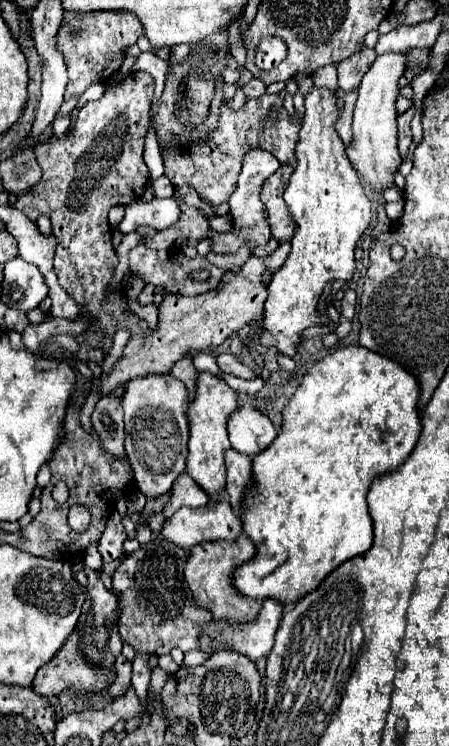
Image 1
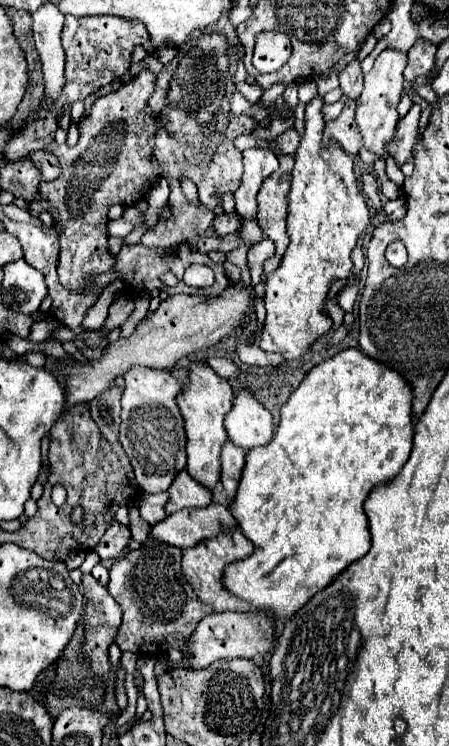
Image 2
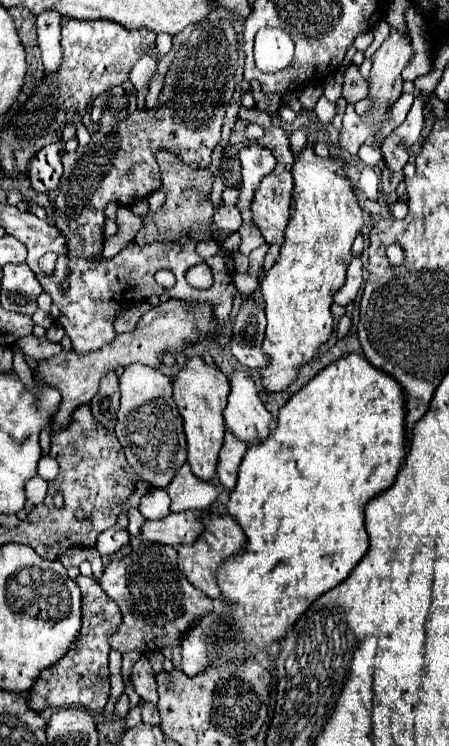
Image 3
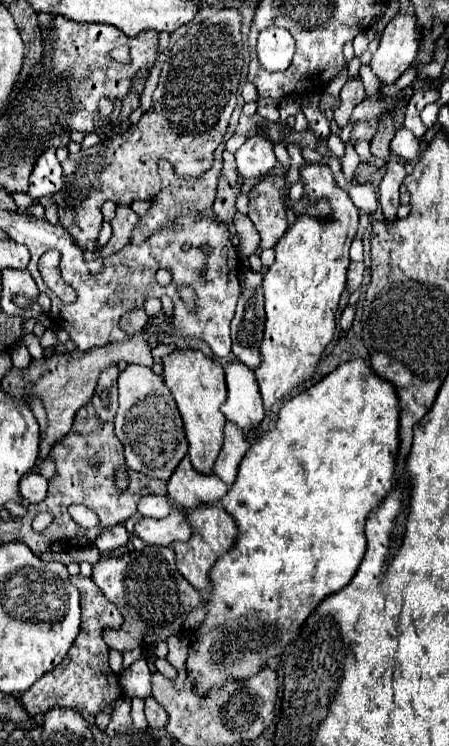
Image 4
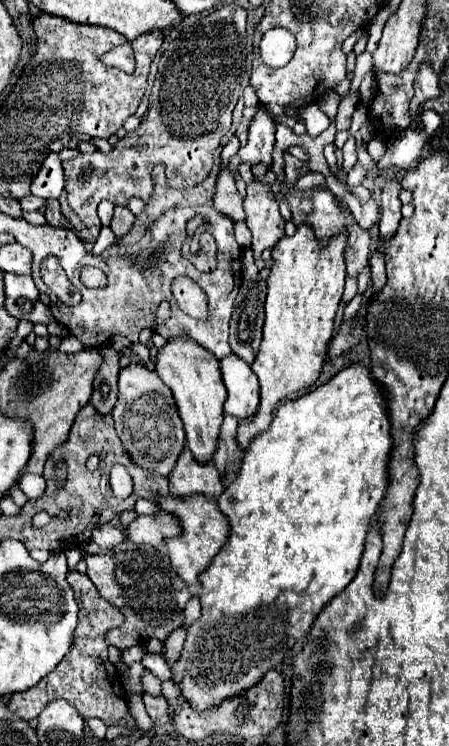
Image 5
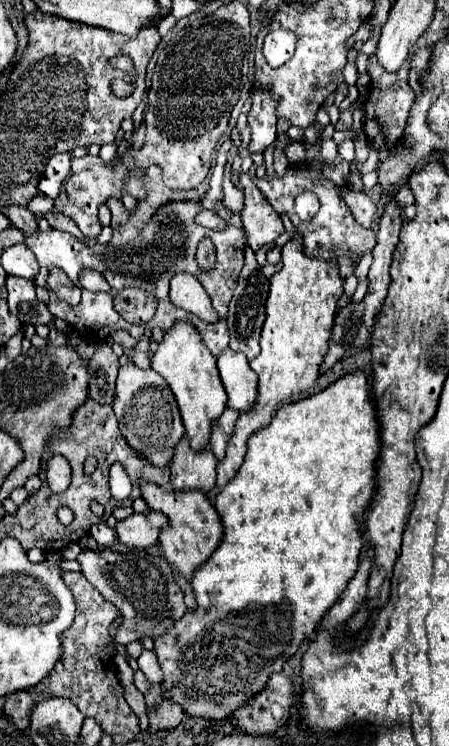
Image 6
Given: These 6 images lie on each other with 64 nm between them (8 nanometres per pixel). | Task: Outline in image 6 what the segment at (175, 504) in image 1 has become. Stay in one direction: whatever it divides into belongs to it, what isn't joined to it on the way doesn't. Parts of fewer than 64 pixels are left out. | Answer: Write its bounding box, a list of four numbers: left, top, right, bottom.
[170,436,218,492]

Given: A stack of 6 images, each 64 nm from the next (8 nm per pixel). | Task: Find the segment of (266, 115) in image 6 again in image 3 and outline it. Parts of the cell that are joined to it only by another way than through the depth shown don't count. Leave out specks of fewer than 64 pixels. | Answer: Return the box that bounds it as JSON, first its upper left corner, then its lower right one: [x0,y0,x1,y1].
[238,146,276,210]

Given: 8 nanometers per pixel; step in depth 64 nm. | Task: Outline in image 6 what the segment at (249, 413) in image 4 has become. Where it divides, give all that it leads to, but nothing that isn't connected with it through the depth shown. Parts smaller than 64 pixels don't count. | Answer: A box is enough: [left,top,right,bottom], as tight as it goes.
[218,350,258,412]

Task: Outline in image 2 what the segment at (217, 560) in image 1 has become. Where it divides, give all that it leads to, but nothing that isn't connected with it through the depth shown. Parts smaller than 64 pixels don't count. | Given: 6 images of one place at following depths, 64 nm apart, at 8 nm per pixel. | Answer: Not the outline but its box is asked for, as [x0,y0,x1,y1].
[182,528,254,612]

